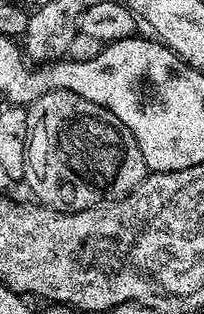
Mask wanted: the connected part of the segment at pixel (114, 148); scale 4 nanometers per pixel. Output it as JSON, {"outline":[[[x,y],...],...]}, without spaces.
{"outline":[[[53,90],[31,102],[28,113],[30,135],[26,145],[24,182],[30,185],[31,192],[35,194],[33,197],[41,205],[65,214],[80,212],[128,196],[146,177],[146,161],[140,152],[140,144],[136,144],[136,136],[132,136],[132,132],[128,132],[128,128],[124,128],[124,124],[120,124],[120,120],[100,104],[84,100],[84,96],[76,96],[67,90]]]}

